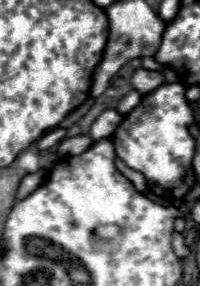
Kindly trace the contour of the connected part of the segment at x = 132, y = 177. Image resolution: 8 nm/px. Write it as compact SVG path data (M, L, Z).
M116 159L116 167L118 167L118 171L138 189L138 191L146 191L146 179L144 179L144 175L140 175L138 171L132 171L124 161L120 161L120 159Z

